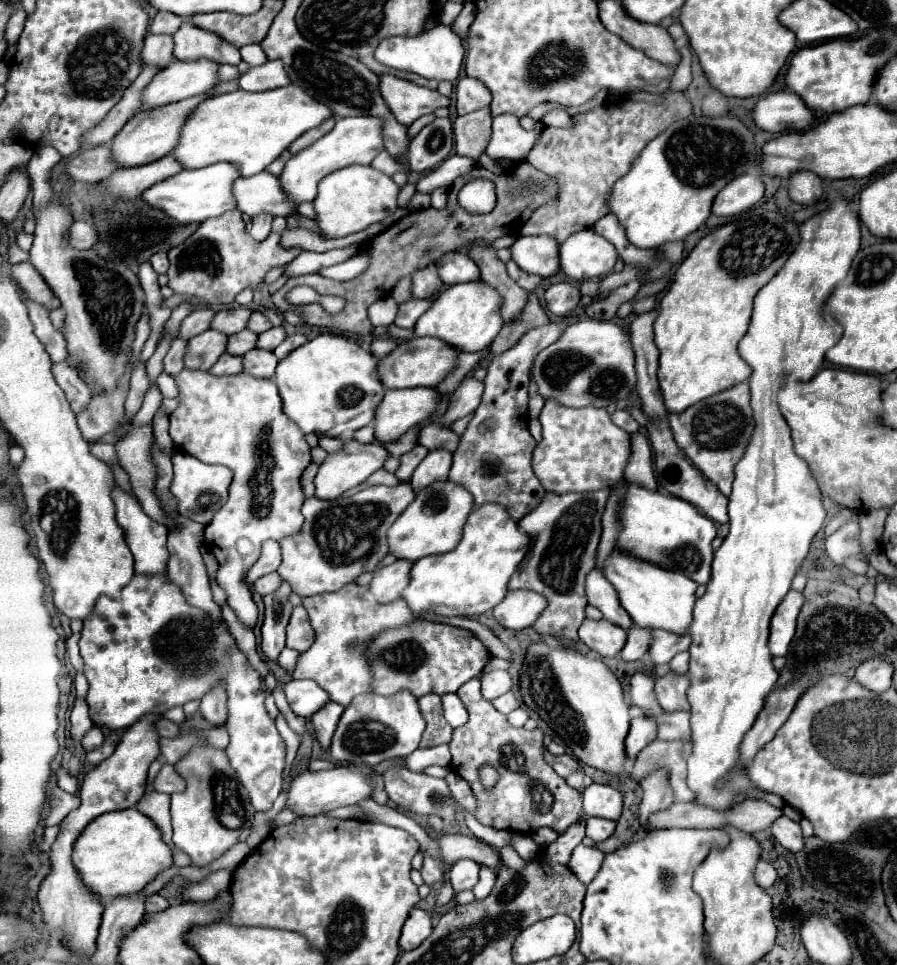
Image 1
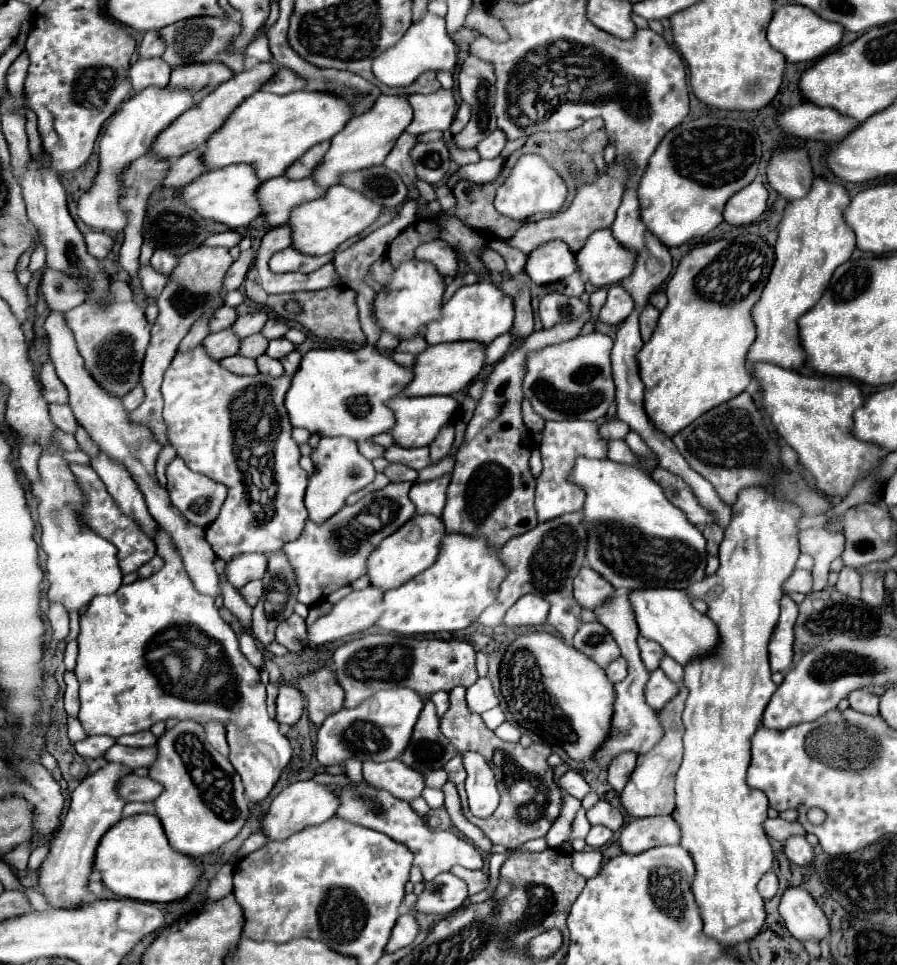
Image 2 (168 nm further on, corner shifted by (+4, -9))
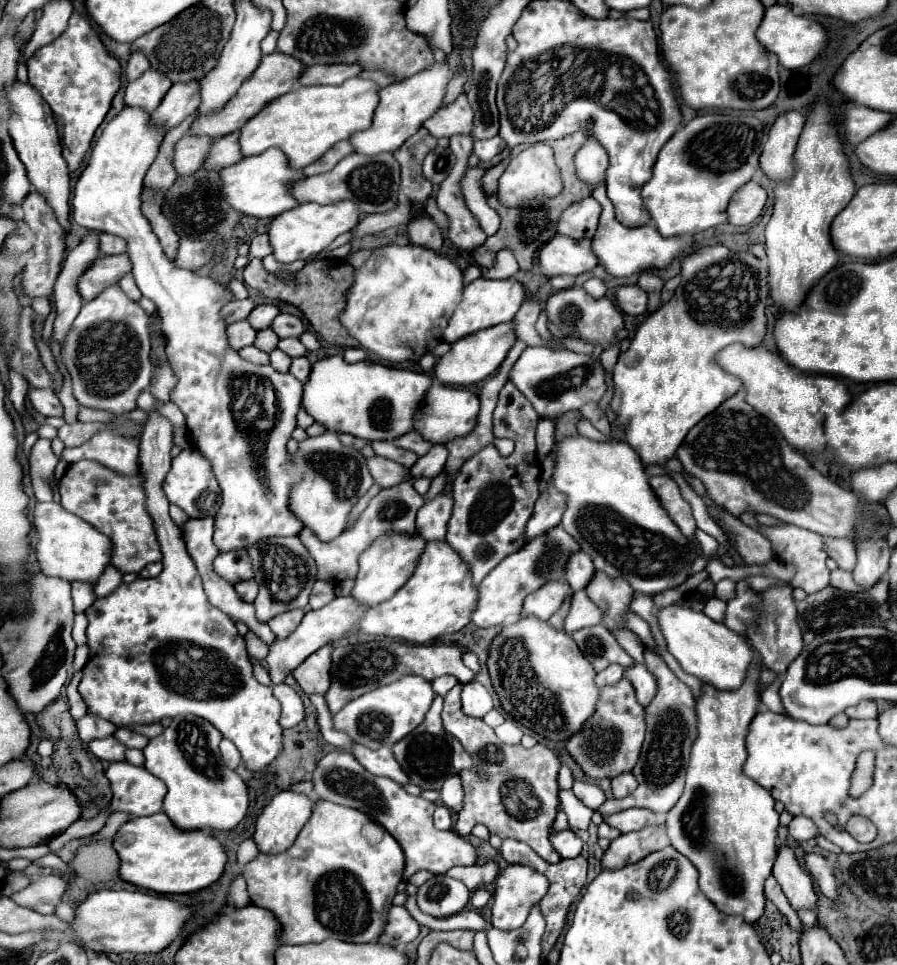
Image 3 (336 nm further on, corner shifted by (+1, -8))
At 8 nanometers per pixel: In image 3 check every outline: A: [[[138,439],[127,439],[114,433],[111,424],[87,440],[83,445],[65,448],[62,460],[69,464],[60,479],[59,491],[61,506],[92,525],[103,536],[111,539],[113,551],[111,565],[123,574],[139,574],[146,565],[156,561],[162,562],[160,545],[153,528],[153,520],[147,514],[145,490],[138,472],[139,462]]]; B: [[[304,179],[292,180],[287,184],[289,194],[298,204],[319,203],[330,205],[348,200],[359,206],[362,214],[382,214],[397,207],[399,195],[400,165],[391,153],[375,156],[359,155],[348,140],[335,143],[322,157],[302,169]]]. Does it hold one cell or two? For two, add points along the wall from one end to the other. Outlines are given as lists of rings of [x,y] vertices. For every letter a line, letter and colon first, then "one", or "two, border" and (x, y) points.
A: two, border (69, 464), (77, 460), (90, 459), (123, 476), (131, 476), (138, 473)
B: two, border (354, 152), (344, 156), (329, 170), (304, 176)

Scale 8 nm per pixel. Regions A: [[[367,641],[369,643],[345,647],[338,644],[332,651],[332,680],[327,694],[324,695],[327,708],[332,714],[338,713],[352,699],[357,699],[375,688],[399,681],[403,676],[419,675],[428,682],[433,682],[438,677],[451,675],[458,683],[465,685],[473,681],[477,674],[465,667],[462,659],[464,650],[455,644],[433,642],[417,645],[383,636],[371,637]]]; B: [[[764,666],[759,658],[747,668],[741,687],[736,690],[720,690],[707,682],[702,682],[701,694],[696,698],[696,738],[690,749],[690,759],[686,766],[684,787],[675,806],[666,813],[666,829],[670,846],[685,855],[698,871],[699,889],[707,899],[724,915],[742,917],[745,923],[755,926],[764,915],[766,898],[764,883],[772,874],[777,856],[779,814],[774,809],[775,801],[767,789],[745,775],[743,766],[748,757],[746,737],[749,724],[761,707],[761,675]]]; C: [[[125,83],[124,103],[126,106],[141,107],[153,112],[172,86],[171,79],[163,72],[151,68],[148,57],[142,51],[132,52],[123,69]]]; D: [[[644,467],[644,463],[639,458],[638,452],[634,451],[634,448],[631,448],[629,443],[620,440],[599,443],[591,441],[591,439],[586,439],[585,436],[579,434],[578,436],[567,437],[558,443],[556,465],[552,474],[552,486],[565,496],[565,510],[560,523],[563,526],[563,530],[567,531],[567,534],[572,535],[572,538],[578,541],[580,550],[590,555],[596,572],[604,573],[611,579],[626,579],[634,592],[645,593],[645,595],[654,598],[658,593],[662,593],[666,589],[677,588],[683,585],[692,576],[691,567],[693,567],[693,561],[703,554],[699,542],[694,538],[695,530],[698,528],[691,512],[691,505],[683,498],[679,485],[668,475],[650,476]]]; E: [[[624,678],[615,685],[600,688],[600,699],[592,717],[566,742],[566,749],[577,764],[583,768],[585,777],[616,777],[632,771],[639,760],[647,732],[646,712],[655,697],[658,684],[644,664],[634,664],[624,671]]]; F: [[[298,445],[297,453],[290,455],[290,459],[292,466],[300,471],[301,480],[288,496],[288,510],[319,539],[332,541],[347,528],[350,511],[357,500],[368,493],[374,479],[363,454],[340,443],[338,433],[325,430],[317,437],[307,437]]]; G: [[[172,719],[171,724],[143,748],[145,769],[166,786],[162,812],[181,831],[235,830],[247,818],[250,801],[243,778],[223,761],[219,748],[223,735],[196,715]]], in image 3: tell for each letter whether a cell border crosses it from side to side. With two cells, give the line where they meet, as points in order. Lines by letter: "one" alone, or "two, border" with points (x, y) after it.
A: one
B: one
C: two, border (150, 68), (136, 78), (126, 81)
D: two, border (650, 476), (647, 481), (670, 519), (684, 535), (693, 538)
E: two, border (625, 676), (634, 689), (635, 697), (646, 707)
F: one
G: one

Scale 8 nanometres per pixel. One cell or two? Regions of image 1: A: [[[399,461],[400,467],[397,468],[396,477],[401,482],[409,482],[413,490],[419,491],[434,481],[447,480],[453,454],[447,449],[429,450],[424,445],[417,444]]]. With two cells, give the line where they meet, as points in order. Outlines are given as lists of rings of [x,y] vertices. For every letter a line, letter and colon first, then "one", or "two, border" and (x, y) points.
A: two, border (429, 450), (413, 470), (408, 479), (409, 481)

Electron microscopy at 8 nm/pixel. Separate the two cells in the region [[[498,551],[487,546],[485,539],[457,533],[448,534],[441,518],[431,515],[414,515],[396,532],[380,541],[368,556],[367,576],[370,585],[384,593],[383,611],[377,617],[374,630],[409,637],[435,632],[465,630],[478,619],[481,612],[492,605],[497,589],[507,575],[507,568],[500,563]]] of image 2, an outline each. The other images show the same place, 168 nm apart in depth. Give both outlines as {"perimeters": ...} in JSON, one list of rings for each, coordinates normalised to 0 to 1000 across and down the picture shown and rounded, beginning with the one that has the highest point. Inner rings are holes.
{"perimeters":[[[[462,534],[454,543],[425,560],[424,564],[415,569],[407,585],[412,606],[430,615],[455,604],[486,581],[487,572],[491,572],[492,561],[497,552],[492,537],[480,534]]],[[[497,552],[492,561],[491,572],[487,572],[486,581],[483,581],[482,587],[473,590],[473,593],[465,595],[455,604],[428,615],[427,633],[419,641],[417,653],[456,660],[485,657],[485,655],[507,657],[508,654],[518,653],[530,646],[544,627],[548,627],[554,618],[554,610],[565,596],[565,589],[557,583],[555,576],[555,571],[544,567],[541,559]]]]}

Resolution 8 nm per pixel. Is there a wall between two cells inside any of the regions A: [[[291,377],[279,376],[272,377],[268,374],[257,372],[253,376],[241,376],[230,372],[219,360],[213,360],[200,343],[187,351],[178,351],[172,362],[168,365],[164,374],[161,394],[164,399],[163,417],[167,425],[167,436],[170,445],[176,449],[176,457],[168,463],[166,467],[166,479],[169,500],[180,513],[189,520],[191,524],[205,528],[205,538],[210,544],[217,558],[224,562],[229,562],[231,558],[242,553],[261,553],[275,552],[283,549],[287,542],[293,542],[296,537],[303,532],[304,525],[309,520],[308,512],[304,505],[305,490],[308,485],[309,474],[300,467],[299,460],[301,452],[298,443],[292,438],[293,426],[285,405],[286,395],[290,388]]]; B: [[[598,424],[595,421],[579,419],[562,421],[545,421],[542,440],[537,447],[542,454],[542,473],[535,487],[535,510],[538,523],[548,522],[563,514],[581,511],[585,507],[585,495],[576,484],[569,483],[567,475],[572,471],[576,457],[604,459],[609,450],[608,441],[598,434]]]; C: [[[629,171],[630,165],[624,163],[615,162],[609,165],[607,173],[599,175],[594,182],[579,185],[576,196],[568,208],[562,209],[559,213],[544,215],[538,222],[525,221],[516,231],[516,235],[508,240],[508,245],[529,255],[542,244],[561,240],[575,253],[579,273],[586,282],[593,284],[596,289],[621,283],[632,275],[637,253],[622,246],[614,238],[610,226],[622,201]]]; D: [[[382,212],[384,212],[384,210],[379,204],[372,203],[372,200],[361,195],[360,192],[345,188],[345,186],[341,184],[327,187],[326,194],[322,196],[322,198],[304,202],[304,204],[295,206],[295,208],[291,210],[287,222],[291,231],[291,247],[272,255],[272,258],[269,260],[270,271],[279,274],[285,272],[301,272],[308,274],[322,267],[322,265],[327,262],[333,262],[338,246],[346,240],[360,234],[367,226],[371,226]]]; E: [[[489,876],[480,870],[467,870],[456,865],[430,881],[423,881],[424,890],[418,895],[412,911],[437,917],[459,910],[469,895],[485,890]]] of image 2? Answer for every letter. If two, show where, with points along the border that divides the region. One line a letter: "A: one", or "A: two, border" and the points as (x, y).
A: two, border (176, 455), (193, 471), (207, 475), (226, 488), (225, 500), (206, 528)
B: one
C: two, border (609, 227), (602, 227), (596, 230), (585, 241), (583, 246), (574, 252)
D: two, border (291, 247), (298, 252), (309, 255), (335, 251)
E: two, border (448, 871), (464, 882), (469, 894)

